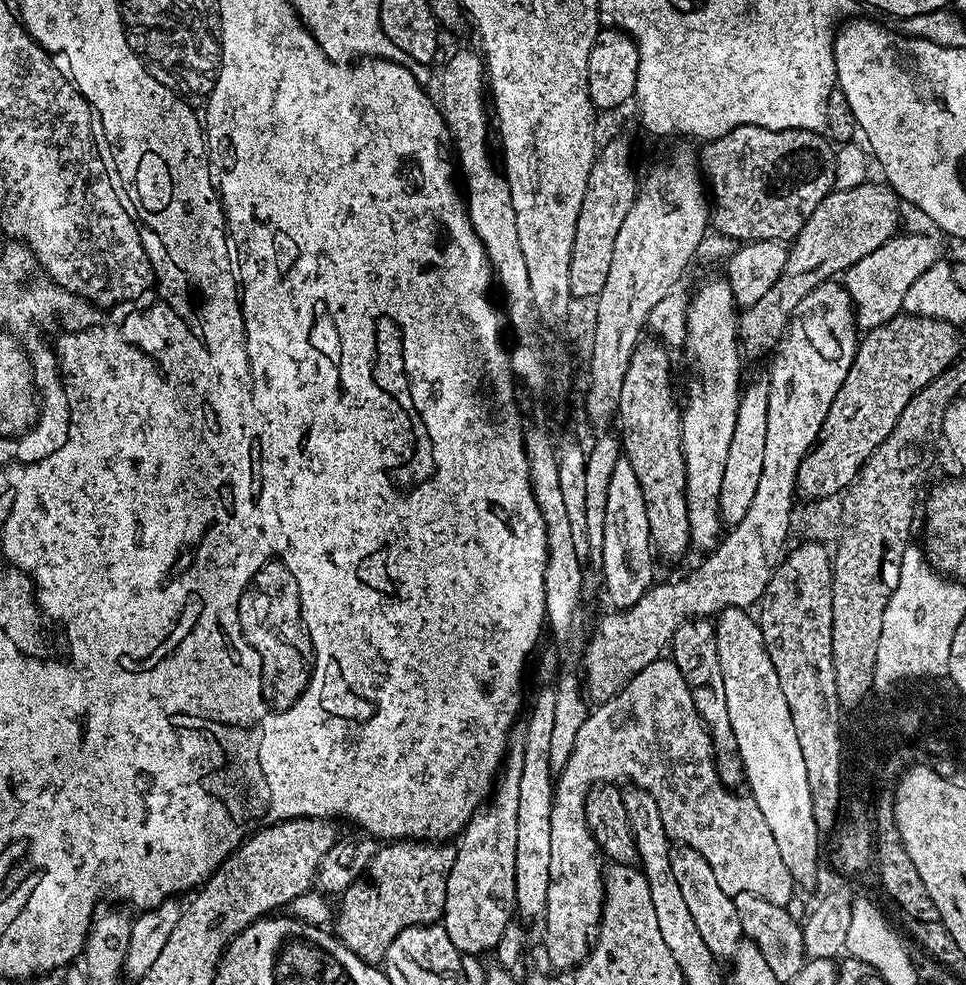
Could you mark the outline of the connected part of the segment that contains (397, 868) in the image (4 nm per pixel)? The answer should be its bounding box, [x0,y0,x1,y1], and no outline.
[334,842,456,965]

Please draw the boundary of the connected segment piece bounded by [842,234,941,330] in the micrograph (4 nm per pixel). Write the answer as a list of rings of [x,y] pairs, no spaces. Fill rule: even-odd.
[[[897,234],[878,246],[874,254],[866,254],[862,262],[849,268],[842,276],[842,283],[848,289],[848,297],[852,299],[852,307],[856,310],[857,325],[861,329],[869,330],[901,315],[906,290],[910,290],[918,277],[930,270],[930,266],[937,264],[940,259],[940,248],[930,237],[903,234]]]

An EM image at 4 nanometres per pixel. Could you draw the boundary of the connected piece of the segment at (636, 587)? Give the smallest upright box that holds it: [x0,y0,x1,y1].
[598,458,654,610]

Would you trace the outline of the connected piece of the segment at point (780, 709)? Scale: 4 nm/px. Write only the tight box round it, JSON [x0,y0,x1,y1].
[714,608,822,885]

